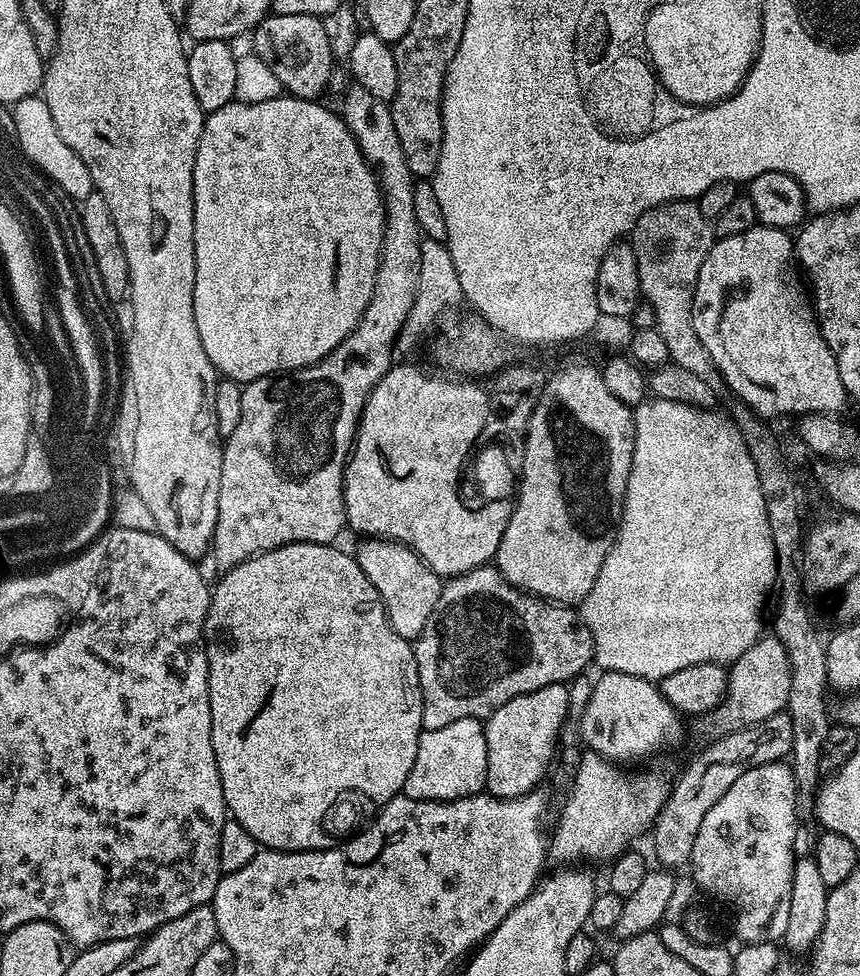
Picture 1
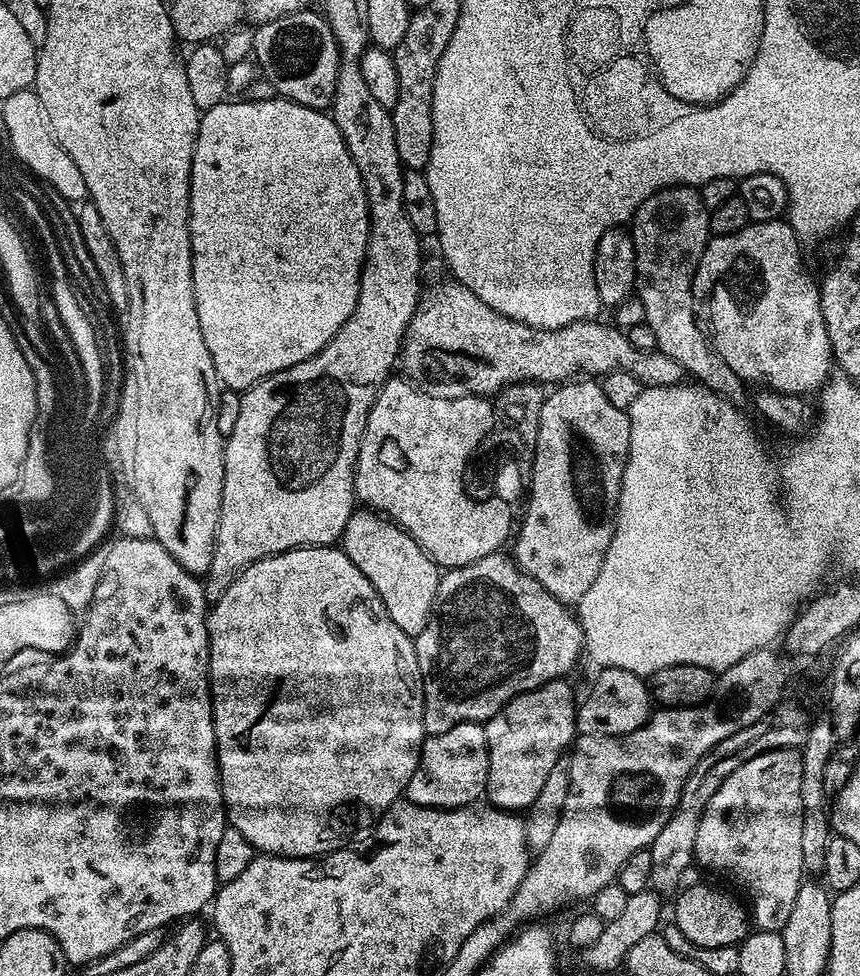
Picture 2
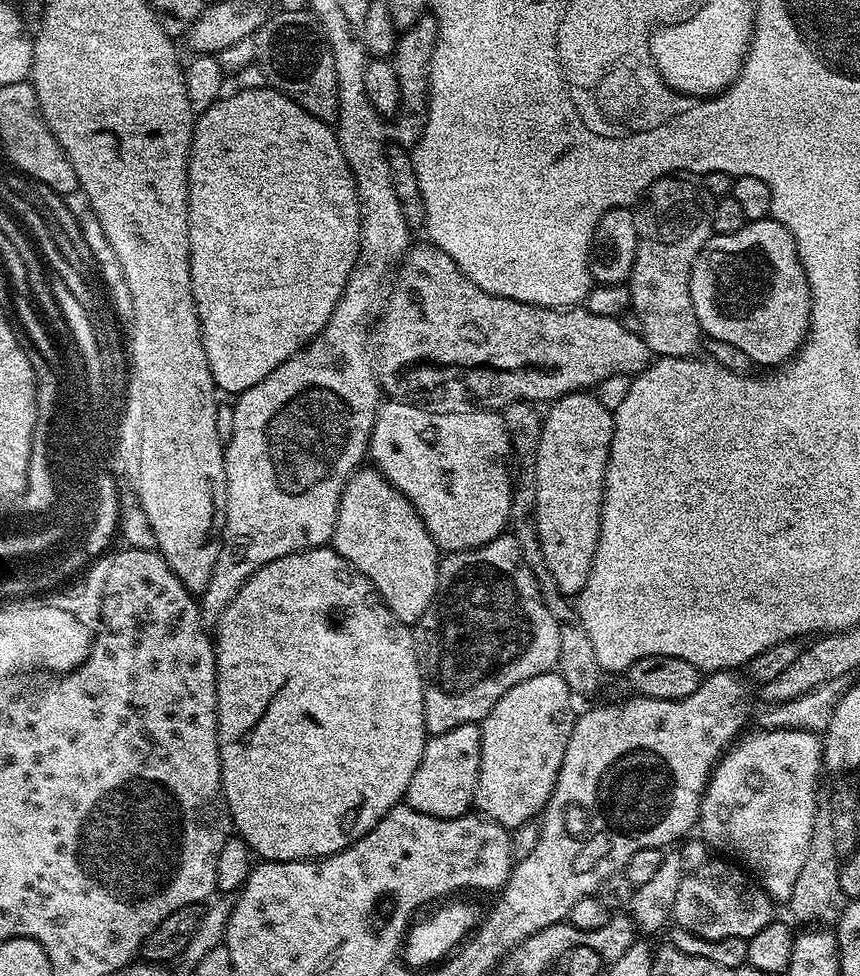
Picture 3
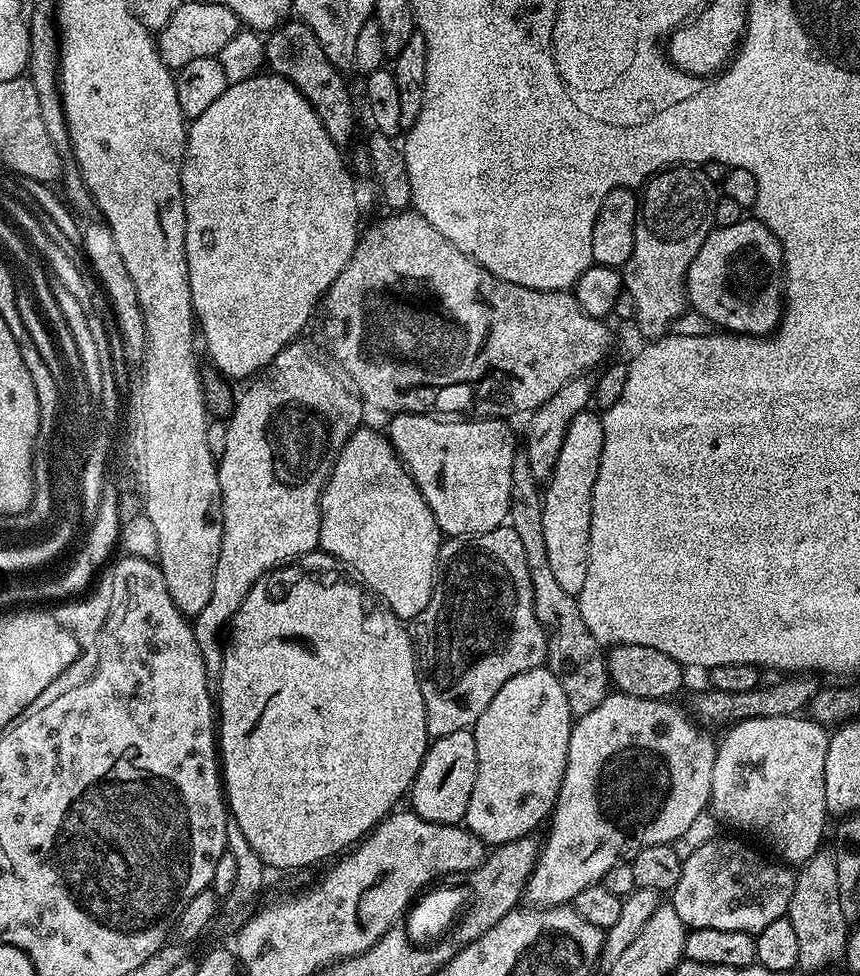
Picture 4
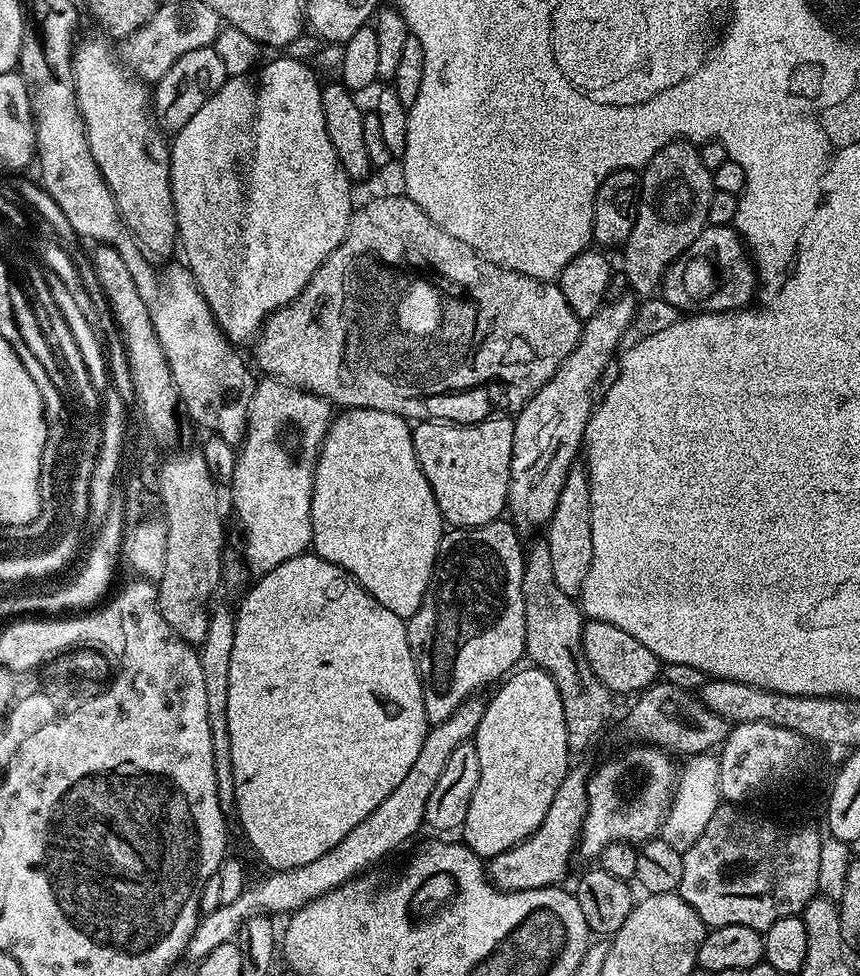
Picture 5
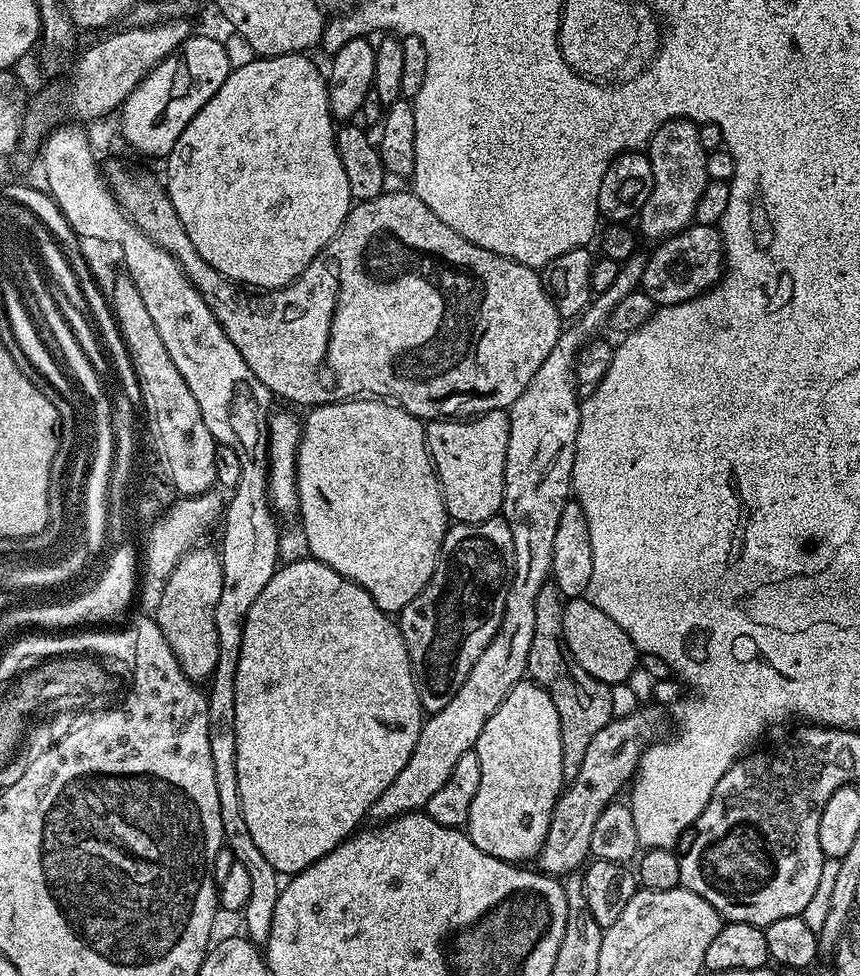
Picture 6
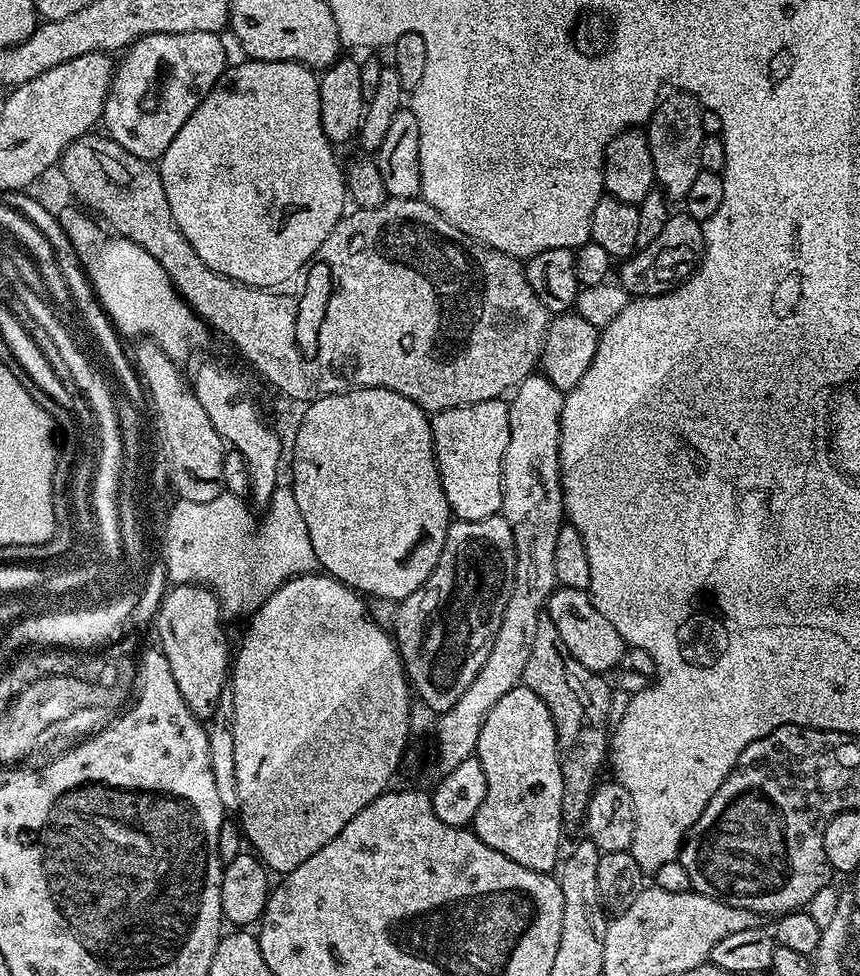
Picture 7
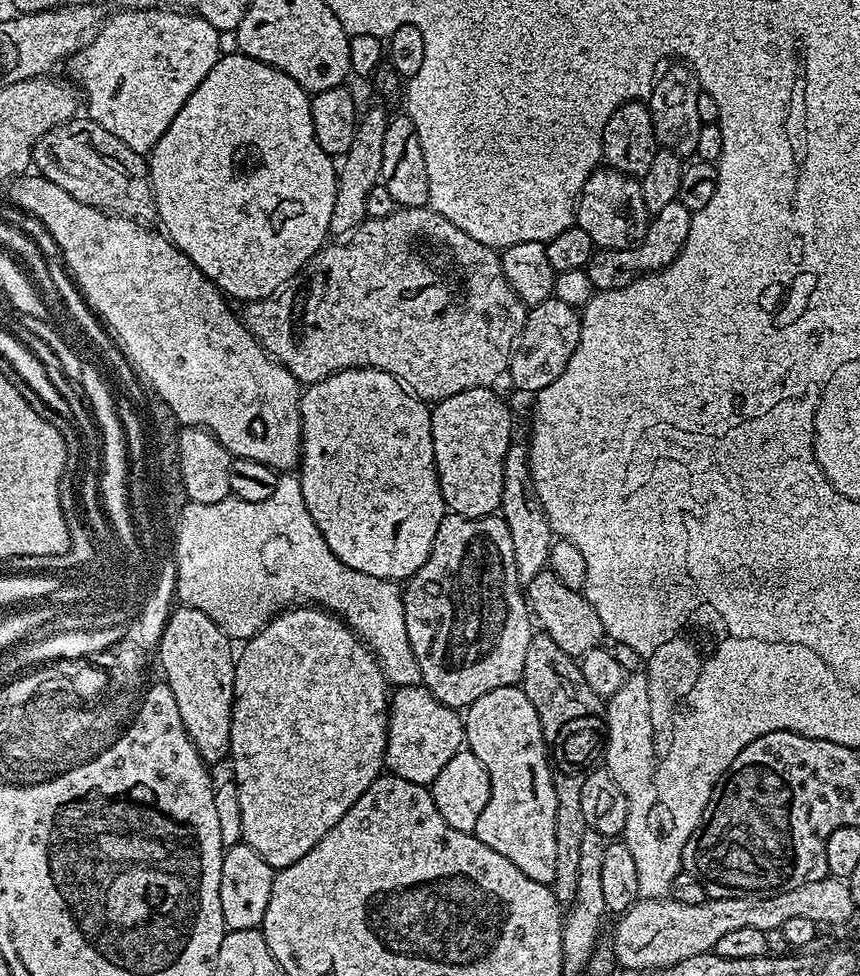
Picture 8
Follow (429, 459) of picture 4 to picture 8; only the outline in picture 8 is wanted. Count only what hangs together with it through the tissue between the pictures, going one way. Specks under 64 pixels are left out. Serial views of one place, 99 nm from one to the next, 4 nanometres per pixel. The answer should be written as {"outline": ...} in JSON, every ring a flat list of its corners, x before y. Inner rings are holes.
{"outline":[[491,387,462,390,462,394,450,394,450,398,435,401,432,413,432,437,434,438,434,462,438,482,442,490,445,509,449,513,466,518,482,518,493,515,499,509,504,489,504,463,512,436,512,412,504,400]]}

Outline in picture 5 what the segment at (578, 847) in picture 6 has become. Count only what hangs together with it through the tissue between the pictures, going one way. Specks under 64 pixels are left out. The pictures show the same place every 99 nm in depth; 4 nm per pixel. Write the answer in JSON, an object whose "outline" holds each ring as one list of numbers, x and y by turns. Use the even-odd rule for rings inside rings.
{"outline":[[657,682,639,693,635,700,636,705,629,710,624,720,633,741,651,744,669,754,681,752,681,757,687,758,719,749,728,737,730,721,714,714,714,710,704,705,695,691],[569,767,567,774,562,778,562,786,558,786,554,799,546,809,546,818,542,818,542,826,538,826,534,834,518,842,518,846,510,846,510,850,502,850,502,854,487,861,486,875,495,888,501,888,503,892,517,892,551,888,563,881,560,879,567,874,568,867,572,864,572,852,574,856,586,818,589,775,587,767]]}

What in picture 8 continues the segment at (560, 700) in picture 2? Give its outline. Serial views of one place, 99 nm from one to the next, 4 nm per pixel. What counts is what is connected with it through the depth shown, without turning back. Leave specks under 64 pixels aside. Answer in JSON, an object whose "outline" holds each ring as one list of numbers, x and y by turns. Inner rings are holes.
{"outline":[[511,684,498,686,498,690,490,690,490,694,482,694,473,704,469,704,463,713,464,738,467,751,472,752,486,766,490,774,490,802,482,809,478,817,478,826,474,835,490,850,498,850,502,858,510,858,526,878,534,878,534,882,555,885,556,867,558,866,558,842,554,842,554,818,556,817,556,781,554,771,548,765,550,748,544,740,542,722,538,718,538,710,534,710,534,702,526,698,523,687]]}

